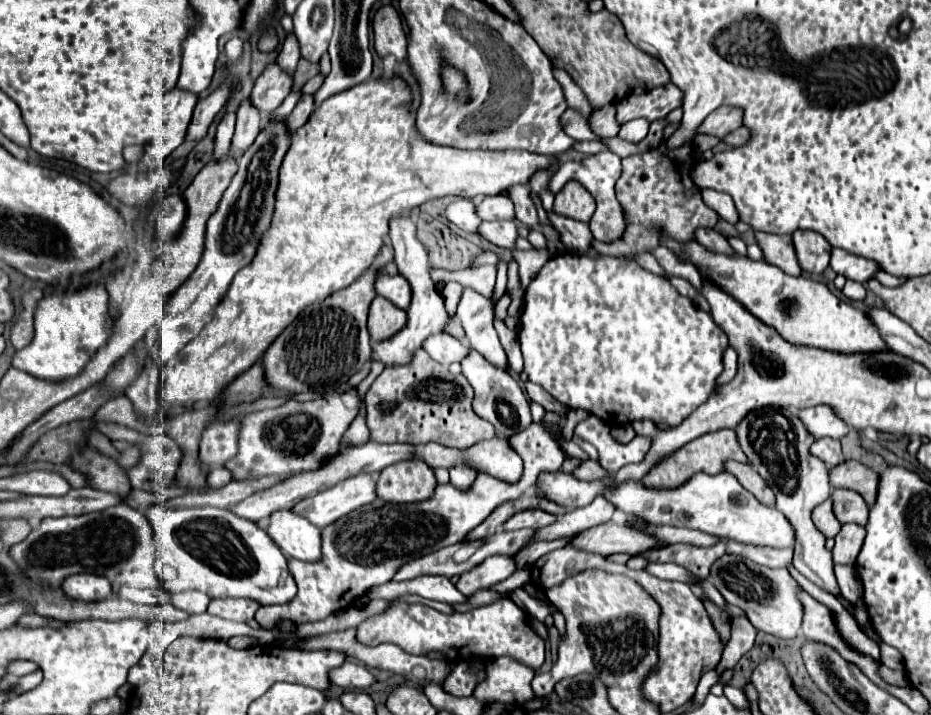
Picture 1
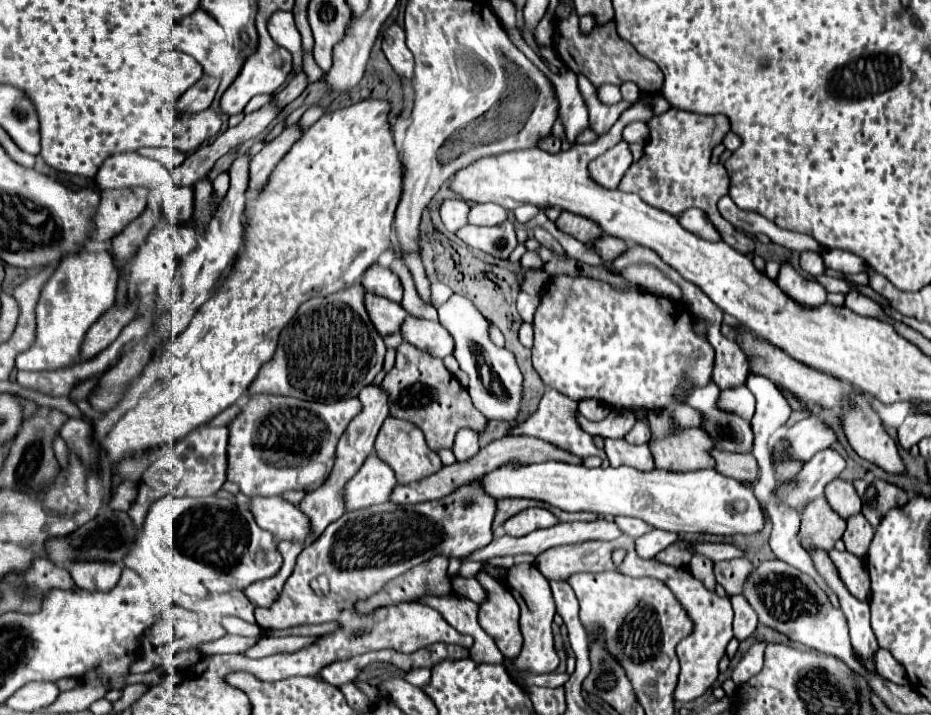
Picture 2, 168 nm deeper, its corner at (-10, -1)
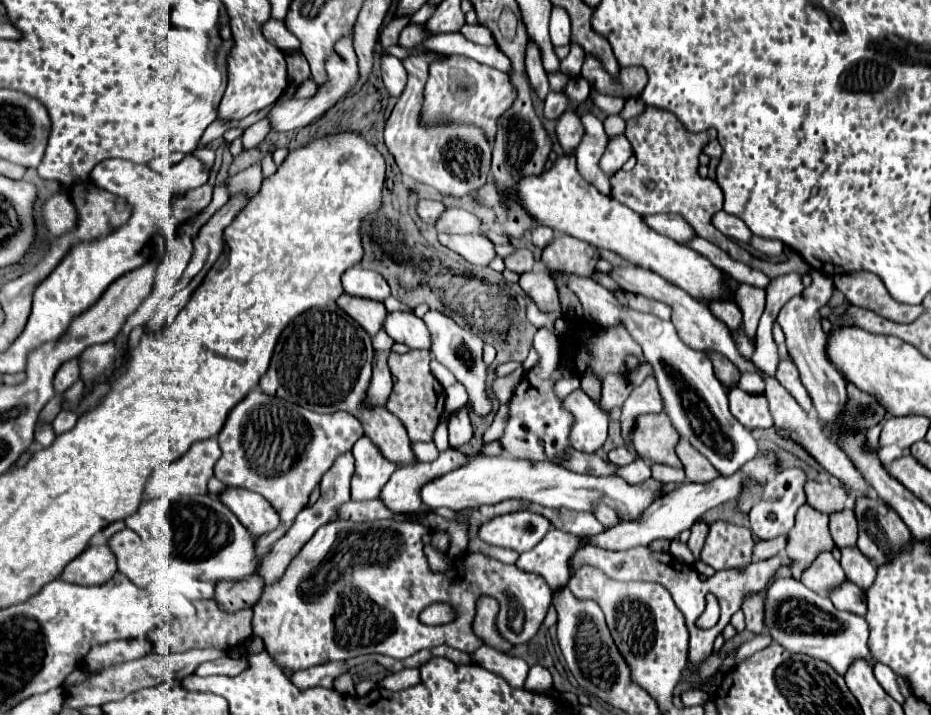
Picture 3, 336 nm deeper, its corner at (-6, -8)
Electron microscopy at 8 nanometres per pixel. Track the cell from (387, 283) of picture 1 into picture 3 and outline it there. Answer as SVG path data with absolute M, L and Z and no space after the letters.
M360 266L344 272L342 284L344 284L344 292L352 296L372 298L378 302L384 302L390 296L390 286L384 280L384 276L380 276L374 270L364 270Z

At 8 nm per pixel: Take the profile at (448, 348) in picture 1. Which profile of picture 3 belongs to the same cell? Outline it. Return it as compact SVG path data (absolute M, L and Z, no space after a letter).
M390 312L384 328L394 342L406 344L410 350L430 350L432 336L428 326L414 314L408 312Z

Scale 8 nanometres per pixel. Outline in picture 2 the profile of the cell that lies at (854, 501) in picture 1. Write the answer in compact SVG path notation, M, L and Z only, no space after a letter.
M842 479L830 481L828 487L824 489L824 495L826 495L830 507L832 507L842 519L852 517L852 513L860 513L860 509L862 509L860 497L858 497L854 485L848 483L848 481L842 481Z

